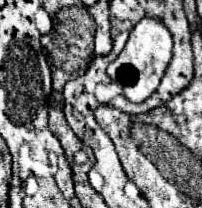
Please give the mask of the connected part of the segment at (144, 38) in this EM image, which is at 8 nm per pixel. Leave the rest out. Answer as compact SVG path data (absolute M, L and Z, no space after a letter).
M146 16L130 32L130 38L128 38L124 50L120 52L120 56L112 64L108 64L108 76L122 86L122 94L128 100L144 102L158 88L158 84L172 60L172 44L174 44L174 40L166 28L166 24L160 22L160 18Z

